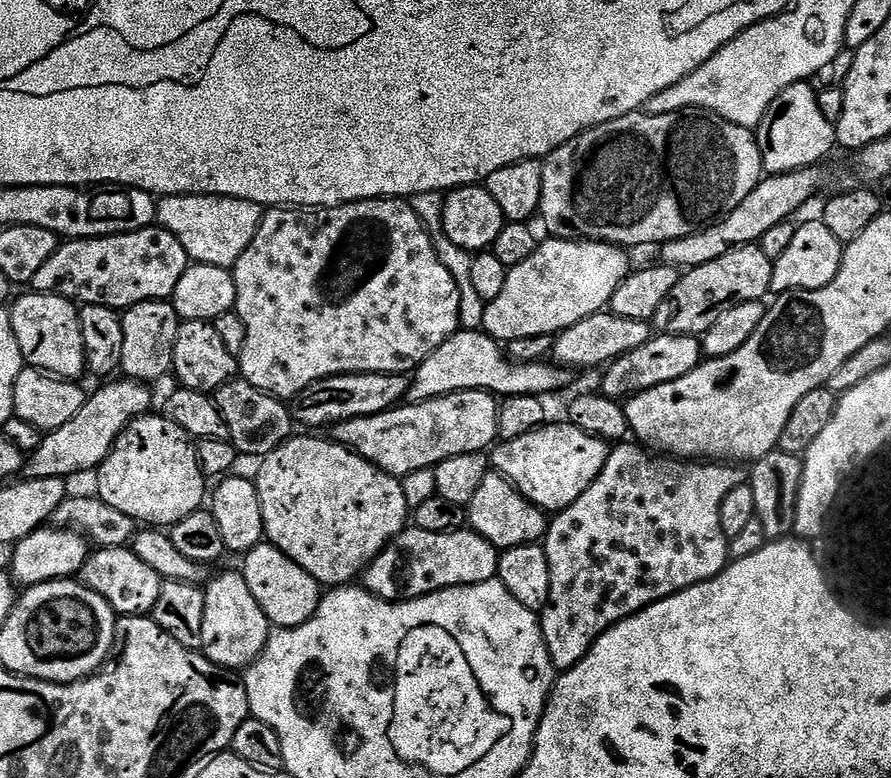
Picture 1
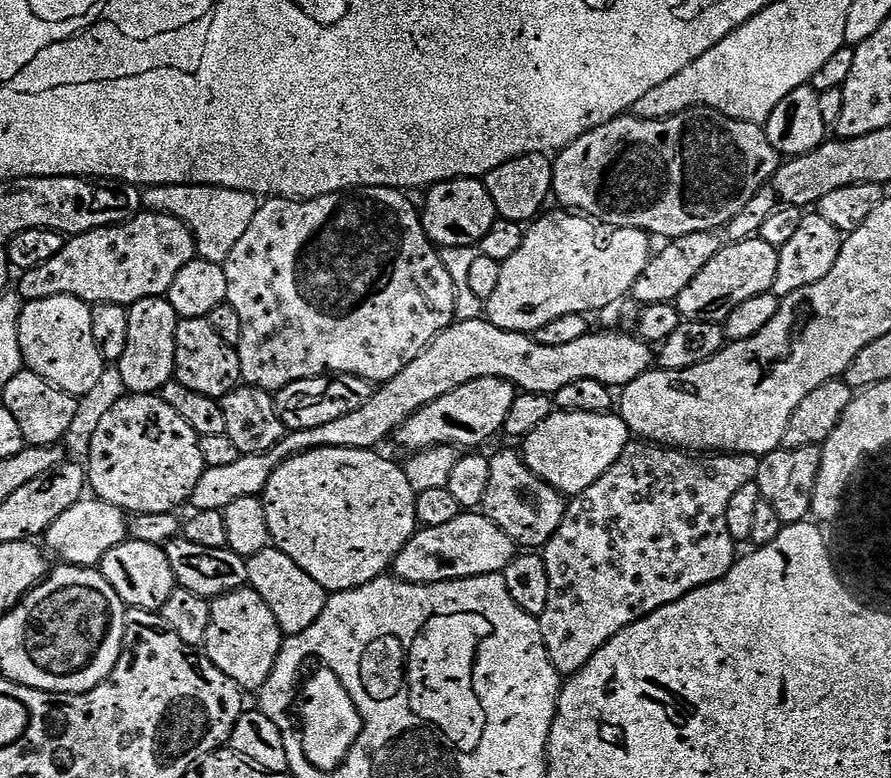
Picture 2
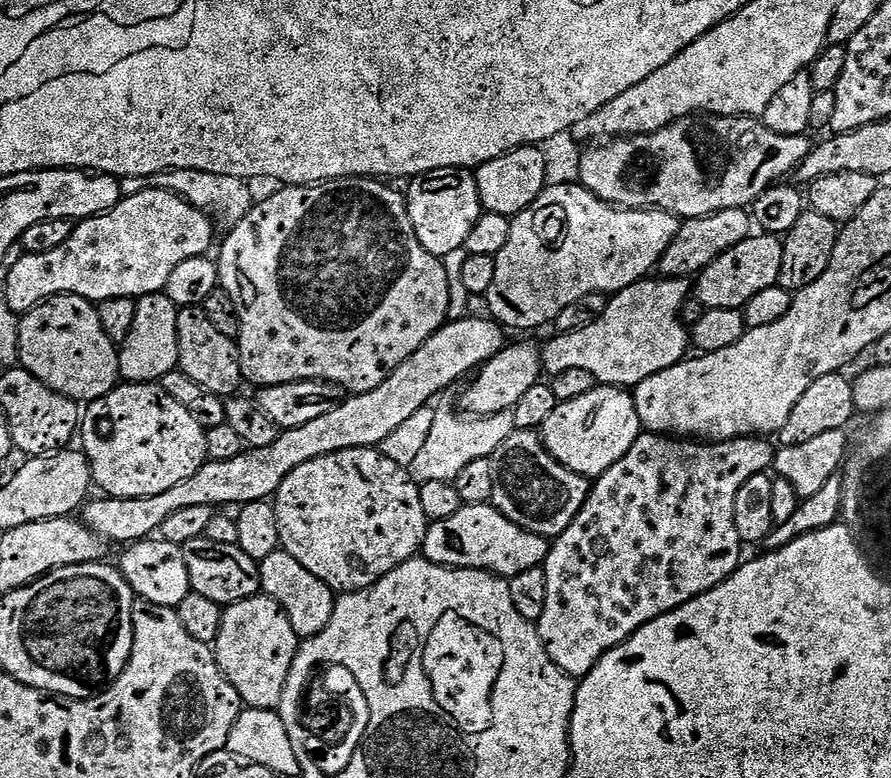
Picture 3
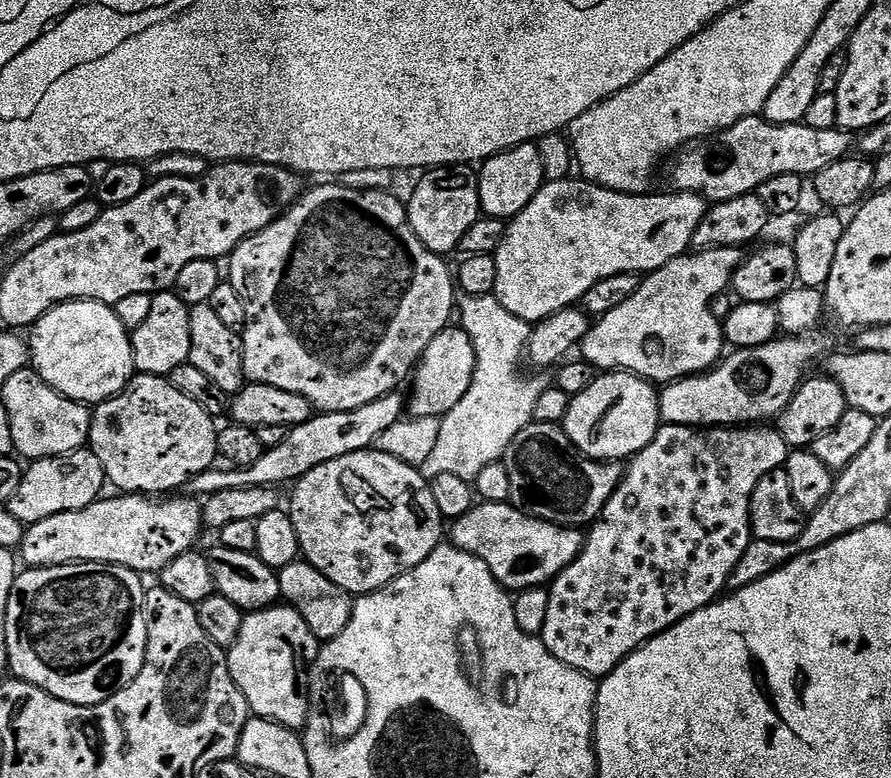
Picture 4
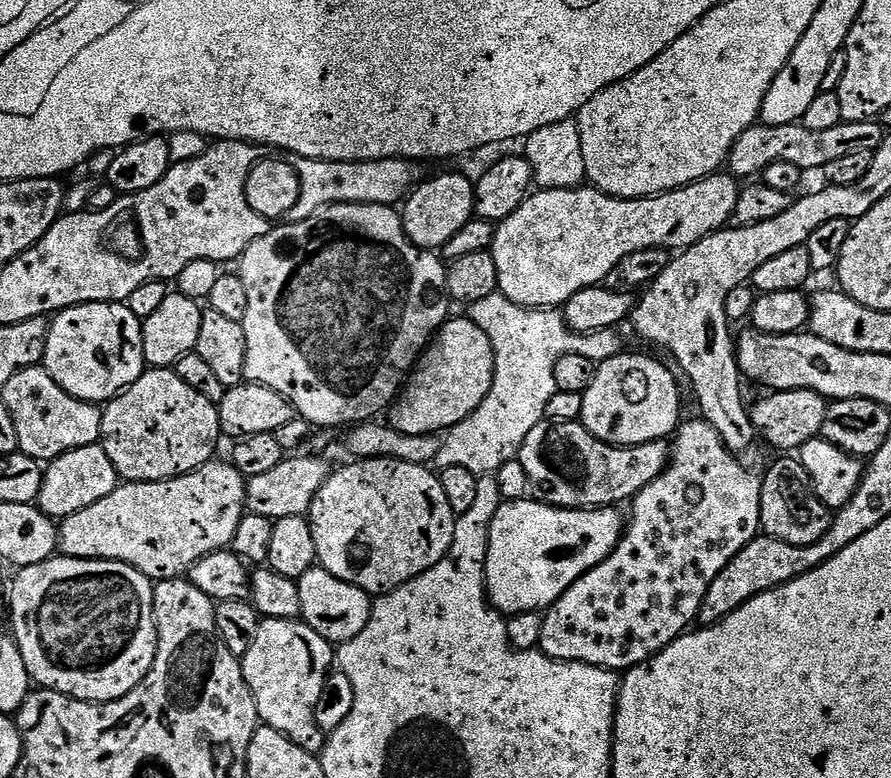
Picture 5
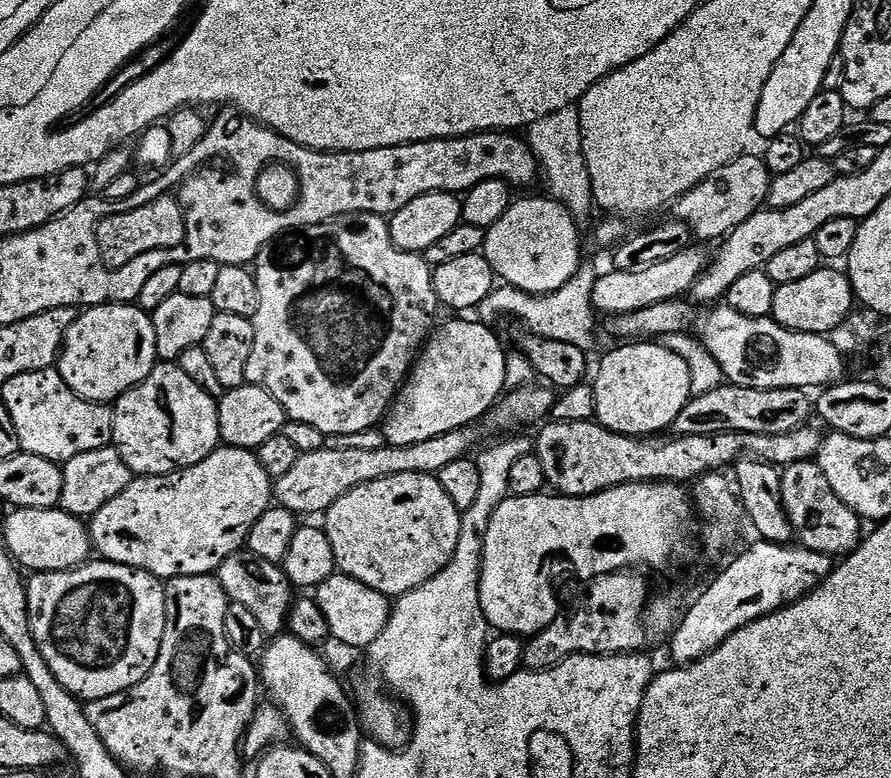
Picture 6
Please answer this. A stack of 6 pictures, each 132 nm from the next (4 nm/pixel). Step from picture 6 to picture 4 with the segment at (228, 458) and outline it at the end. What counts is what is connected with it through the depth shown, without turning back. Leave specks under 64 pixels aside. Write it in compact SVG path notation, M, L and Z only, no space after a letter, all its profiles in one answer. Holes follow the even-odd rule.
M112 494L107 498L95 500L82 510L74 510L66 514L54 514L54 518L46 518L37 524L27 525L24 540L20 543L18 556L25 560L28 568L53 568L67 564L117 564L132 572L141 574L158 574L174 558L193 551L197 547L196 539L202 529L202 504L199 499L172 500L176 498L155 499L144 494Z

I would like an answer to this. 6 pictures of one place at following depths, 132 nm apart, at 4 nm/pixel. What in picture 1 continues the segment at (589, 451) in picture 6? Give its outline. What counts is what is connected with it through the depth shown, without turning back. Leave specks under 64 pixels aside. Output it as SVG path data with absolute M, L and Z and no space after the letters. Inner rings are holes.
M489 470L486 478L478 486L474 498L467 504L467 527L486 538L498 550L522 546L523 544L540 544L548 533L549 517L543 508L530 502L505 476L495 470Z

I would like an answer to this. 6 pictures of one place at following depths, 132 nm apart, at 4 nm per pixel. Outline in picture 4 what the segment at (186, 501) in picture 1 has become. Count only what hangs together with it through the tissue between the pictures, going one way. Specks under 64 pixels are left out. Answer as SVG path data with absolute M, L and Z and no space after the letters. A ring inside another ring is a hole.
M136 374L123 392L95 405L88 444L98 462L102 462L107 483L116 487L113 489L124 494L172 494L175 488L183 489L198 474L208 471L217 463L217 431L217 421L206 414L198 402L174 390L167 378Z

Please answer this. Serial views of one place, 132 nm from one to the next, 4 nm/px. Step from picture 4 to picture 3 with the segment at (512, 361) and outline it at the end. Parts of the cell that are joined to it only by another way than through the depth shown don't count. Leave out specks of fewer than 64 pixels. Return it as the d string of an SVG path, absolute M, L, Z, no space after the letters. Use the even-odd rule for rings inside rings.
M442 406L436 408L434 426L431 427L424 447L410 469L410 475L417 484L447 480L454 482L458 474L462 474L462 470L470 466L470 462L478 462L478 458L496 456L513 432L517 431L516 420L511 412L499 412L493 416L479 418L457 412L451 412Z

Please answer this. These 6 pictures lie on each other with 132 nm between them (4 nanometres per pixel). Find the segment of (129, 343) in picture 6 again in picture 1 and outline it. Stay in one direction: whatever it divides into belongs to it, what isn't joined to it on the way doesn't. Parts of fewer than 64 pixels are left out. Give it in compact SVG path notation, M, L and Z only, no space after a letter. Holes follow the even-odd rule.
M29 291L27 295L20 297L17 295L10 304L14 338L18 338L18 350L22 350L25 365L30 368L37 368L39 372L47 372L49 376L58 376L61 380L79 381L80 375L85 375L86 372L86 354L82 346L82 328L80 326L80 308L71 300L61 296L51 296L45 292Z

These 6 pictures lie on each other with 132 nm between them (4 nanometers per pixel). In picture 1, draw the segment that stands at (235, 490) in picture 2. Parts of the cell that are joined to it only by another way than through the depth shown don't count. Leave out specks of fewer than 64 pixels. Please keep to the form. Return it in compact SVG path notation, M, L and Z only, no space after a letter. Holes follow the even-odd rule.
M483 330L459 331L452 335L426 362L411 373L407 399L412 402L434 400L455 392L491 392L497 398L509 396L539 396L548 398L551 392L564 388L572 380L573 373L552 362L519 364L510 359L501 341Z

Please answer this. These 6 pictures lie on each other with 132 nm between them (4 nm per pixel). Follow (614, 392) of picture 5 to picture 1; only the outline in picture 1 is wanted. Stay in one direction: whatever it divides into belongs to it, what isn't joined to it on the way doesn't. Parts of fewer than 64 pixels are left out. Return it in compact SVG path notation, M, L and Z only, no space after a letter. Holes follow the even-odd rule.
M561 422L561 424L545 423L543 428L536 428L530 434L522 434L522 438L513 440L500 440L491 449L490 464L500 475L505 476L530 502L534 502L545 513L555 514L569 508L602 474L602 466L606 466L610 444L607 440L599 440L597 436L586 434L573 424Z

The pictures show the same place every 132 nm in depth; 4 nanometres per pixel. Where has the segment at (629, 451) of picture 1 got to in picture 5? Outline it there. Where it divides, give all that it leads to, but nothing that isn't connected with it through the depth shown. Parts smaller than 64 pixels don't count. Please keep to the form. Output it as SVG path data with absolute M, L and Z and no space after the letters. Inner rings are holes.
M703 418L695 419L690 421L689 424L684 422L677 427L674 439L670 444L668 469L658 478L654 478L654 482L650 482L650 486L646 486L646 490L642 490L638 495L632 497L630 501L632 517L630 515L627 517L624 537L618 542L618 546L602 563L591 568L586 574L582 574L582 578L578 578L578 582L574 582L569 586L562 594L562 598L558 598L558 602L554 602L551 608L543 613L544 625L542 626L542 638L538 648L551 660L565 660L566 662L578 662L579 664L589 664L599 668L627 670L633 668L635 664L646 662L651 656L657 656L663 648L670 646L670 642L674 642L679 636L683 636L685 632L693 627L694 621L699 617L700 607L706 598L710 582L714 582L714 578L718 578L718 574L722 574L722 570L726 570L726 566L751 540L757 539L758 533L761 531L761 477L759 475L755 476L740 461L743 459L725 446L718 434L718 430L714 430L714 426L710 426L707 420Z

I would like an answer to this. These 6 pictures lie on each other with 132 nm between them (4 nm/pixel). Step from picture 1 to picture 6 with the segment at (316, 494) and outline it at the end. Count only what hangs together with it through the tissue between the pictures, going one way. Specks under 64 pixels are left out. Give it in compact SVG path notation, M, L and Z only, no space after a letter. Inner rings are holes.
M394 474L390 478L366 482L342 494L342 498L328 508L322 527L334 549L336 567L343 575L378 590L386 597L399 598L430 582L430 578L437 576L452 561L460 541L461 519L462 514L454 502L450 502L435 475Z

